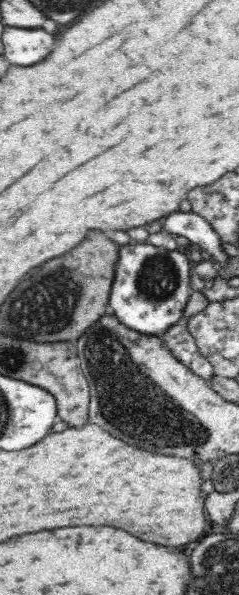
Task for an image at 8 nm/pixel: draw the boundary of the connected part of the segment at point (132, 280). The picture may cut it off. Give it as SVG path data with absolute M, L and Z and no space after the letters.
M130 242L119 247L115 277L109 294L108 309L122 325L146 335L157 335L177 323L188 320L208 306L202 291L190 292L190 276L194 265L186 251L167 250L148 242Z

